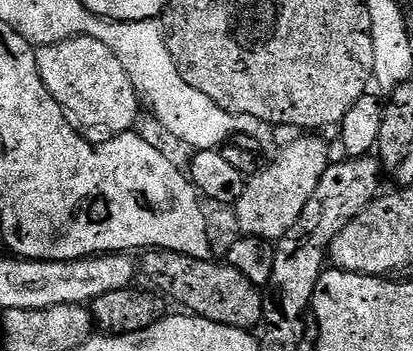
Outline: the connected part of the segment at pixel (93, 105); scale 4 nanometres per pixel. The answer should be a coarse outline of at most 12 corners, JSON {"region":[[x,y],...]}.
{"region":[[95,38],[37,47],[40,80],[79,127],[135,129],[140,95]]}

